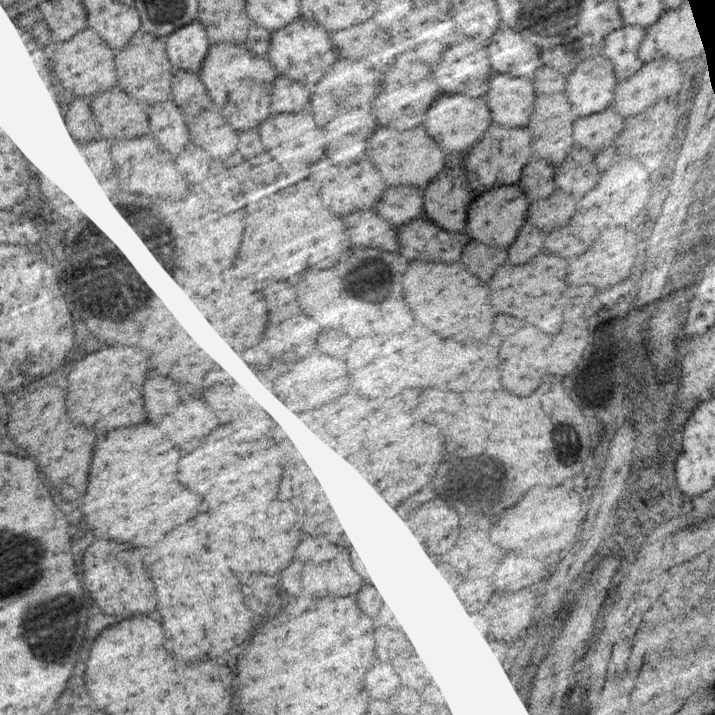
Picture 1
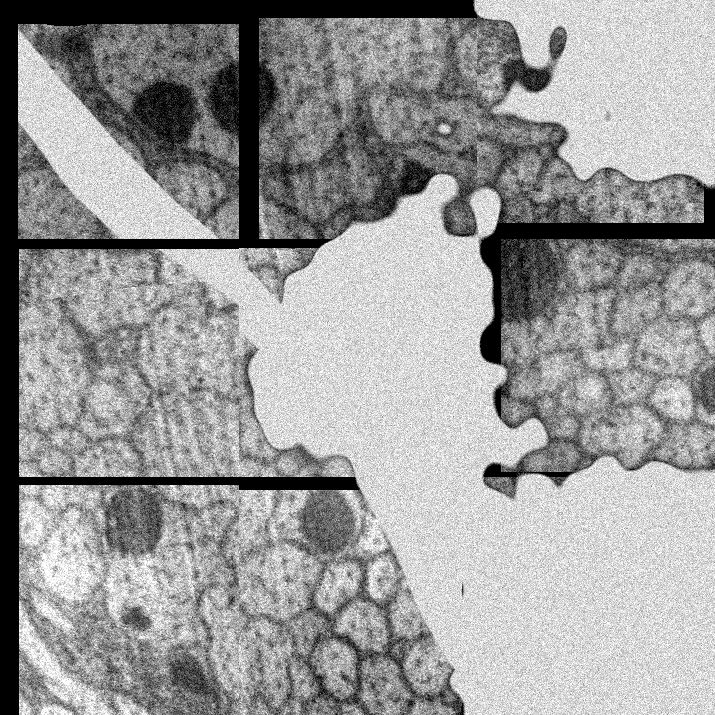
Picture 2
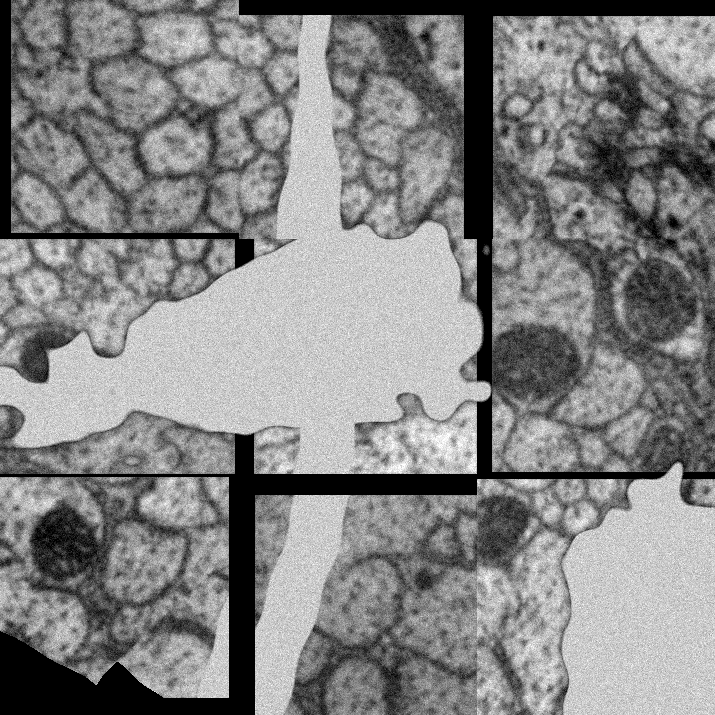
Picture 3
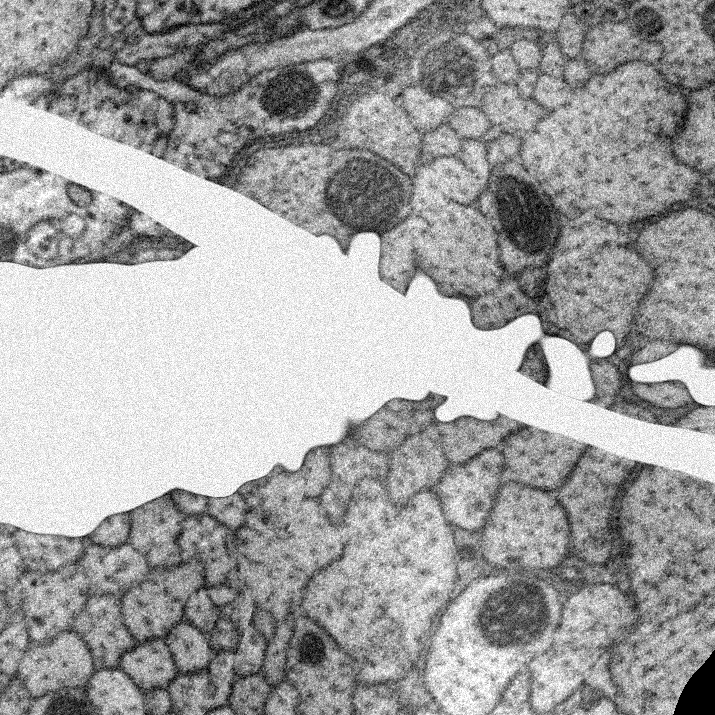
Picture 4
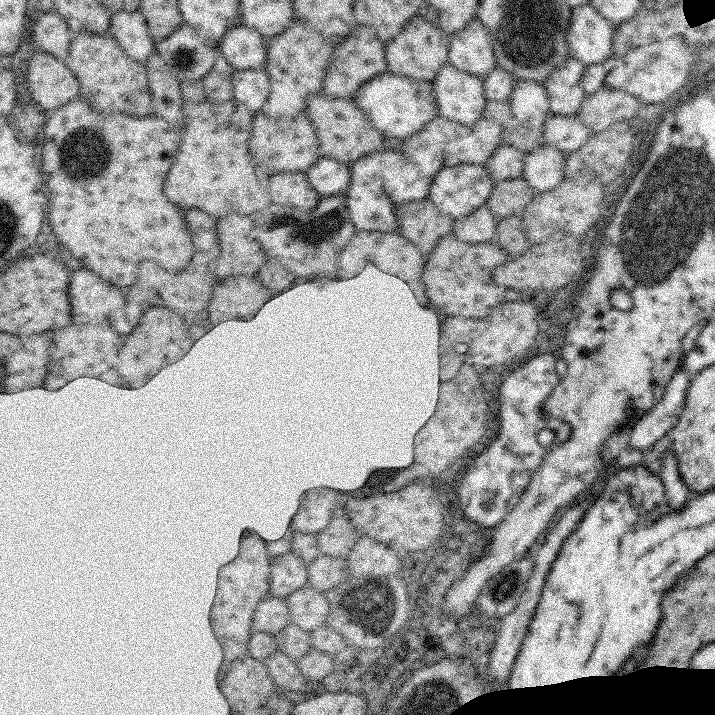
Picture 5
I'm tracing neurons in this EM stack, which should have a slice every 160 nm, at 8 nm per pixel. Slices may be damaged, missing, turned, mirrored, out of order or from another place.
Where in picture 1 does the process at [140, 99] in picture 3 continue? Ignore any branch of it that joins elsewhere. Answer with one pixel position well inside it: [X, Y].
[466, 70]

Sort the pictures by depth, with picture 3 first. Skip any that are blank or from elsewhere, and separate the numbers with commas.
3, 4, 5, 2, 1

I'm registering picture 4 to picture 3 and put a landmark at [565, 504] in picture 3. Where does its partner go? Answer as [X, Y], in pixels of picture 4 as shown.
[512, 141]

